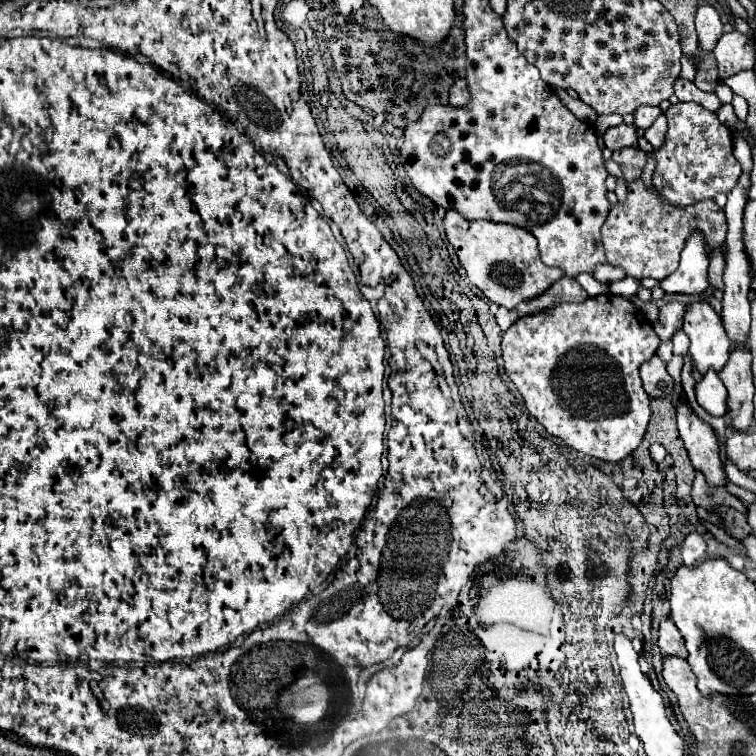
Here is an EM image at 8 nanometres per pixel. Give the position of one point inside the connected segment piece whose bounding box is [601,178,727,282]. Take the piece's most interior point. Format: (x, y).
(644, 235)

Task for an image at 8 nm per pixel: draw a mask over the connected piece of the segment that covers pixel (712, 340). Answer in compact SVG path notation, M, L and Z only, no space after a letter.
M707 300L687 304L683 330L691 340L689 356L693 366L705 374L709 368L721 372L729 360L731 340L727 338L719 314L707 304Z

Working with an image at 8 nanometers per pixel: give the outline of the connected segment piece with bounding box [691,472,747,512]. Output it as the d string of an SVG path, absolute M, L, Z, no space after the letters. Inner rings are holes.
M697 472L697 476L695 476L691 496L693 496L695 506L701 506L705 510L709 510L709 508L711 510L715 510L715 508L735 508L739 512L747 510L747 506L739 498L731 496L725 488L711 488L711 486L707 486L705 476L701 472Z

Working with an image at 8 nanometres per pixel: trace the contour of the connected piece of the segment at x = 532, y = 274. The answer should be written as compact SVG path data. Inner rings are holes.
M455 210L447 212L443 224L447 240L455 248L459 264L467 270L471 284L475 284L485 294L485 298L499 306L511 310L519 302L541 296L553 282L565 276L563 270L545 266L539 260L535 236L531 236L523 228L511 224L495 224L489 220L467 222Z

